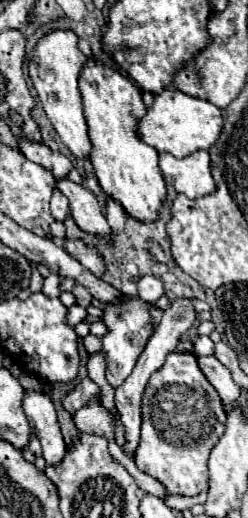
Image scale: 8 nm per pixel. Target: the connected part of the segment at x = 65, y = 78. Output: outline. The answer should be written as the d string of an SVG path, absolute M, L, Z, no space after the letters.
M54 30L44 38L40 38L40 42L34 48L34 58L30 60L28 66L30 78L34 82L34 88L38 90L38 98L44 106L48 120L58 132L62 144L76 158L88 158L92 150L92 142L88 138L88 126L82 114L82 96L78 90L78 78L86 62L88 56L82 54L82 50L78 48L78 36L70 30Z

